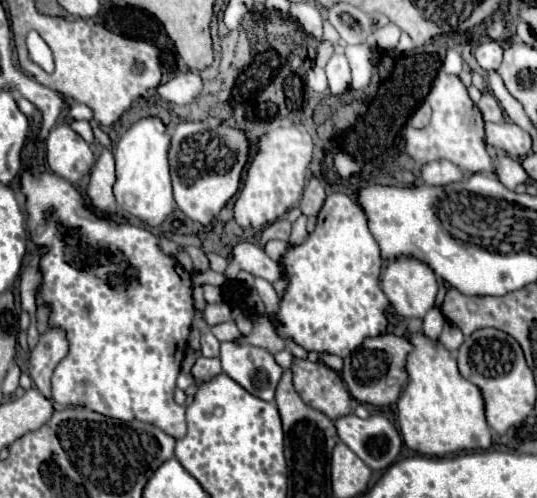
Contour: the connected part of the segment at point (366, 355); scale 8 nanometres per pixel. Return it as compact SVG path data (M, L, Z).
M409 320L407 322L407 332L403 336L397 336L393 332L385 332L373 338L365 338L365 342L343 360L343 370L341 376L351 392L351 396L357 402L373 404L373 406L387 406L397 402L401 388L407 382L407 354L413 350L413 344L409 342L409 334L421 332L421 320Z

